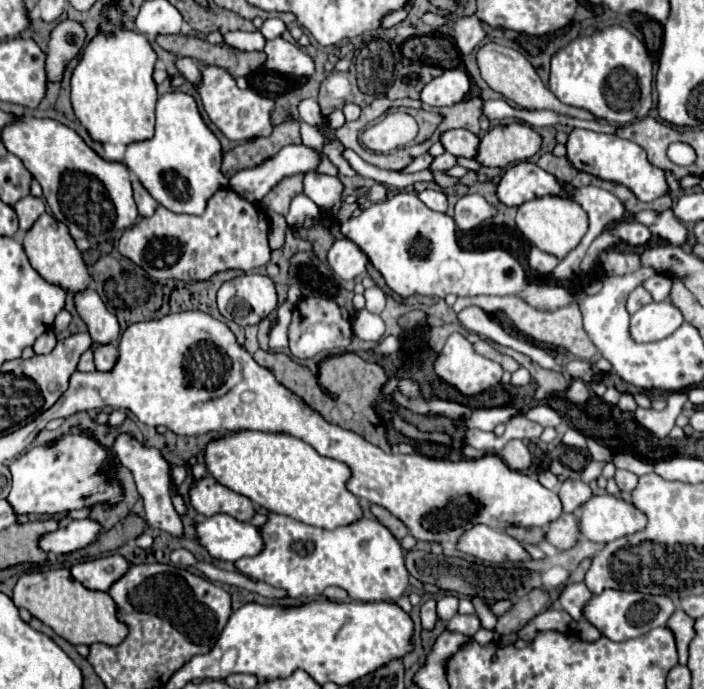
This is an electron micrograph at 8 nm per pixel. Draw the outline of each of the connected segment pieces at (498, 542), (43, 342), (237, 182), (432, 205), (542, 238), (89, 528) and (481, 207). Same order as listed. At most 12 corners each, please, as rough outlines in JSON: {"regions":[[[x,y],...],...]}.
{"regions":[[[474,524],[456,548],[484,562],[528,560],[502,530]],[[48,330],[34,342],[36,354],[48,354],[56,346],[56,334]],[[284,146],[240,170],[230,188],[252,204],[286,176],[316,170],[320,152]],[[440,190],[420,192],[430,210],[446,212],[446,194]],[[558,196],[524,202],[516,226],[530,244],[564,258],[588,216]],[[72,520],[42,534],[44,552],[68,554],[98,538],[98,522]],[[480,194],[462,196],[454,208],[460,230],[472,230],[496,208]]]}

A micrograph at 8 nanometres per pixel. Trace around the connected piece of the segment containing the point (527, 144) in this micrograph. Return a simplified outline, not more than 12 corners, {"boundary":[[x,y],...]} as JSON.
{"boundary":[[500,124],[480,140],[476,160],[508,166],[532,158],[542,138],[528,124]]}

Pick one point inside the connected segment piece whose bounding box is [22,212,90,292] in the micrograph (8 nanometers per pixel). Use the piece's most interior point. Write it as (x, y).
(51, 251)

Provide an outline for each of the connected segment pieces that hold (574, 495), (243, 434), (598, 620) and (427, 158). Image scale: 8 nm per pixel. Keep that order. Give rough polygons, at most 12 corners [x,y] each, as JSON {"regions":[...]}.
{"regions":[[[582,480],[560,484],[564,512],[574,512],[584,504],[592,490]],[[300,438],[210,440],[208,472],[268,512],[334,530],[362,518],[344,462]],[[604,590],[582,618],[614,642],[664,626],[668,596]],[[422,154],[404,172],[418,172],[432,164],[434,156]]]}

